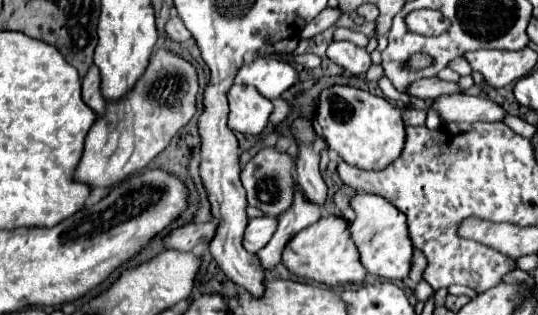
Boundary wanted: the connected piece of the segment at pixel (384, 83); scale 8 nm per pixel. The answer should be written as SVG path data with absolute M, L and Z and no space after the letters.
M383 76L383 78L379 80L378 86L382 90L384 96L387 97L388 99L401 100L402 102L405 102L405 108L403 108L403 110L409 110L409 108L411 108L409 96L406 93L398 92L392 85L391 81L386 76Z

